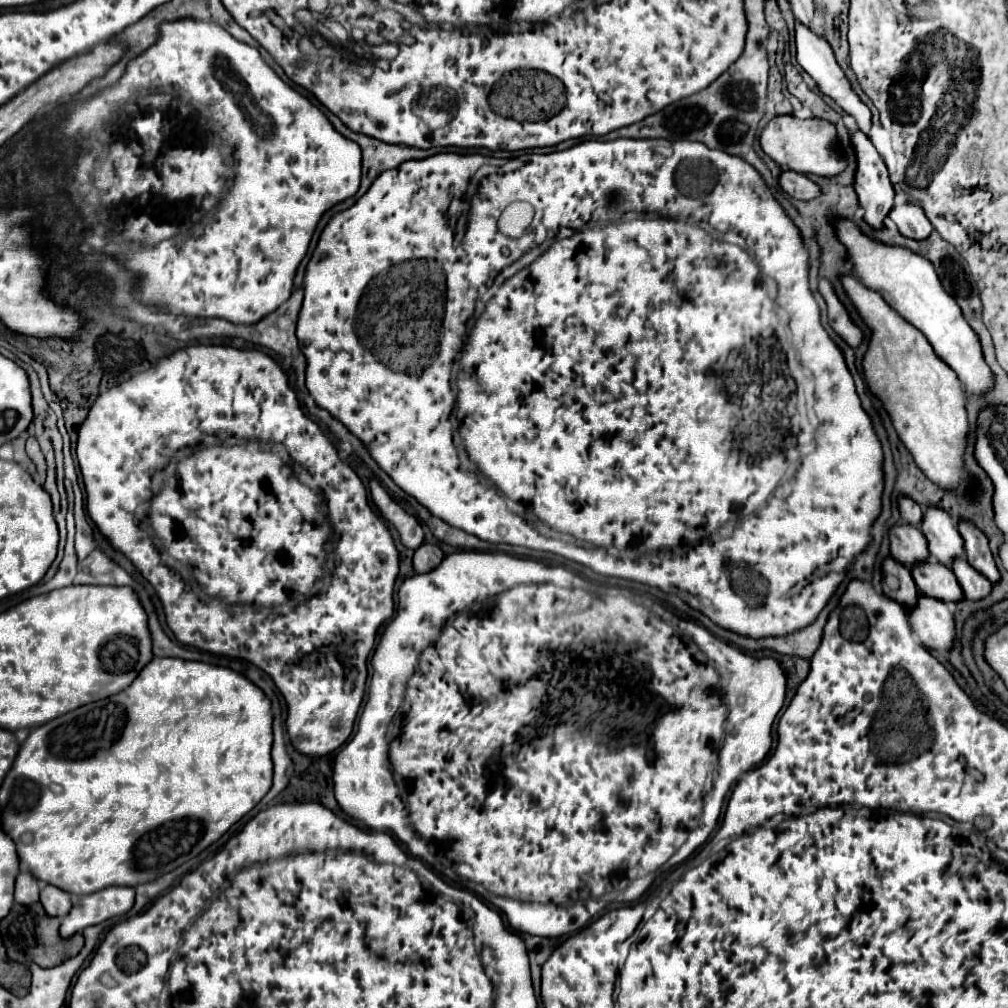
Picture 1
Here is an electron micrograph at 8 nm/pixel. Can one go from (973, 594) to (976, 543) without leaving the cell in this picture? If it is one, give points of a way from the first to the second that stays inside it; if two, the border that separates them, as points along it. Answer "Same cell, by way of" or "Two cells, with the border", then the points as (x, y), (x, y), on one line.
Two cells, with the border (965, 556), (967, 561), (979, 573), (982, 573), (989, 581), (992, 581), (992, 584)

